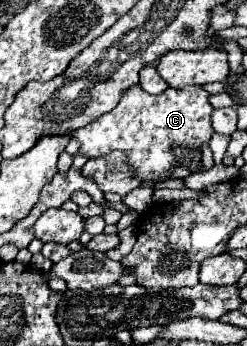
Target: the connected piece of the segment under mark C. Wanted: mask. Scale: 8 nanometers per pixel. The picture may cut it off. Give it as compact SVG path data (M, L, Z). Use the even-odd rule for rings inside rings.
M136 84L124 92L120 104L114 110L76 130L74 138L82 144L80 152L90 158L104 156L104 152L112 150L122 150L128 154L128 162L136 168L138 178L164 180L168 172L178 166L172 144L198 150L202 144L210 142L214 130L210 126L212 106L208 96L210 94L202 86L166 88L162 94L152 96L142 92L142 88Z

